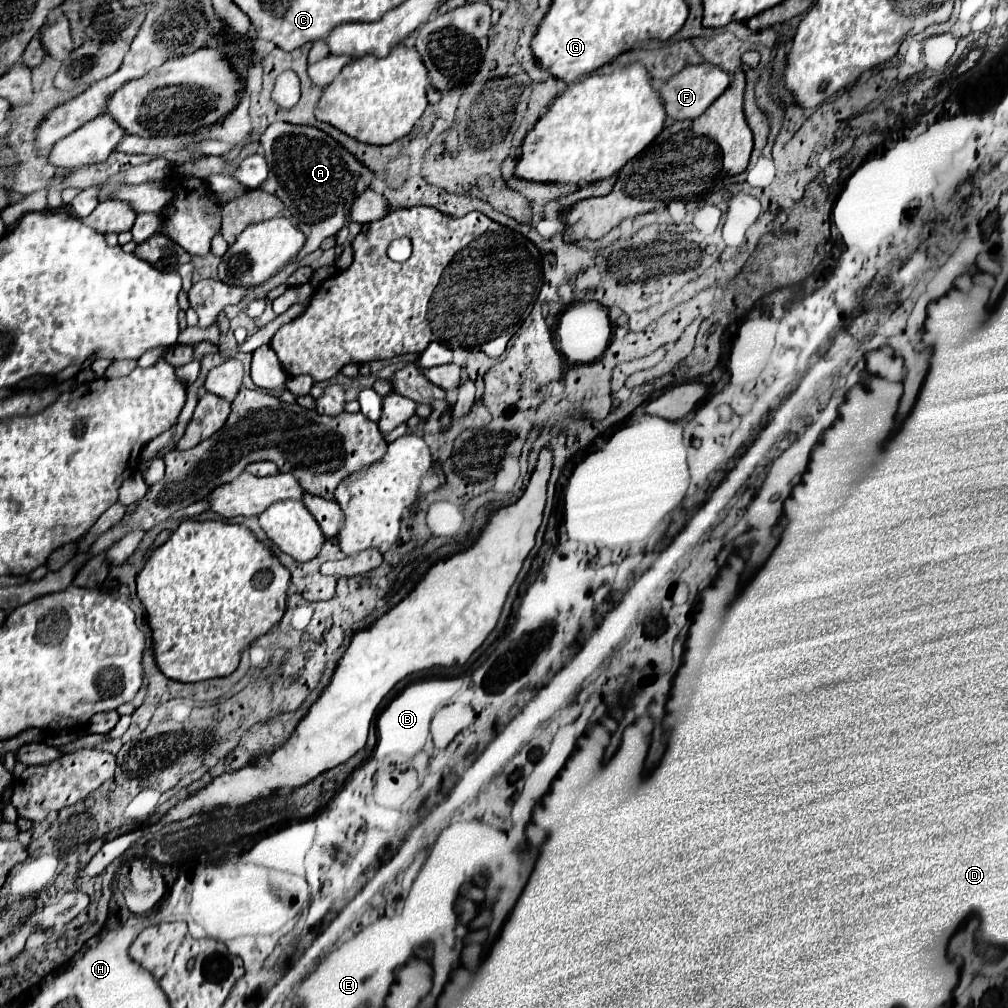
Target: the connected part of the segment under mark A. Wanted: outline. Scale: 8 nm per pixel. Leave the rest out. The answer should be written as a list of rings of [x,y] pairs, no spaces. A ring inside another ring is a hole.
[[[279,121],[265,129],[261,135],[261,145],[265,147],[265,159],[269,165],[269,179],[265,179],[261,189],[277,195],[291,211],[299,229],[305,233],[305,249],[297,255],[297,259],[303,259],[313,253],[323,239],[335,235],[343,225],[347,225],[347,211],[353,199],[371,185],[375,175],[333,137],[317,127]]]

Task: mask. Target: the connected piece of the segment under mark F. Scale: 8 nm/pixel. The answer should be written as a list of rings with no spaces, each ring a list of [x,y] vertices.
[[[711,63],[689,65],[677,75],[673,75],[671,79],[667,79],[667,83],[659,89],[659,95],[665,103],[665,113],[671,119],[697,119],[729,87],[729,83],[731,83],[731,77],[723,69]]]

